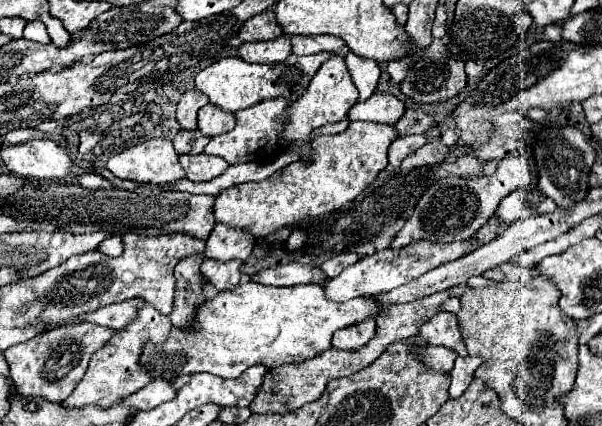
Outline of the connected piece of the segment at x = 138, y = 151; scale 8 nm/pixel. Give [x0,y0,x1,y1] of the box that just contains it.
[106,139,186,185]

